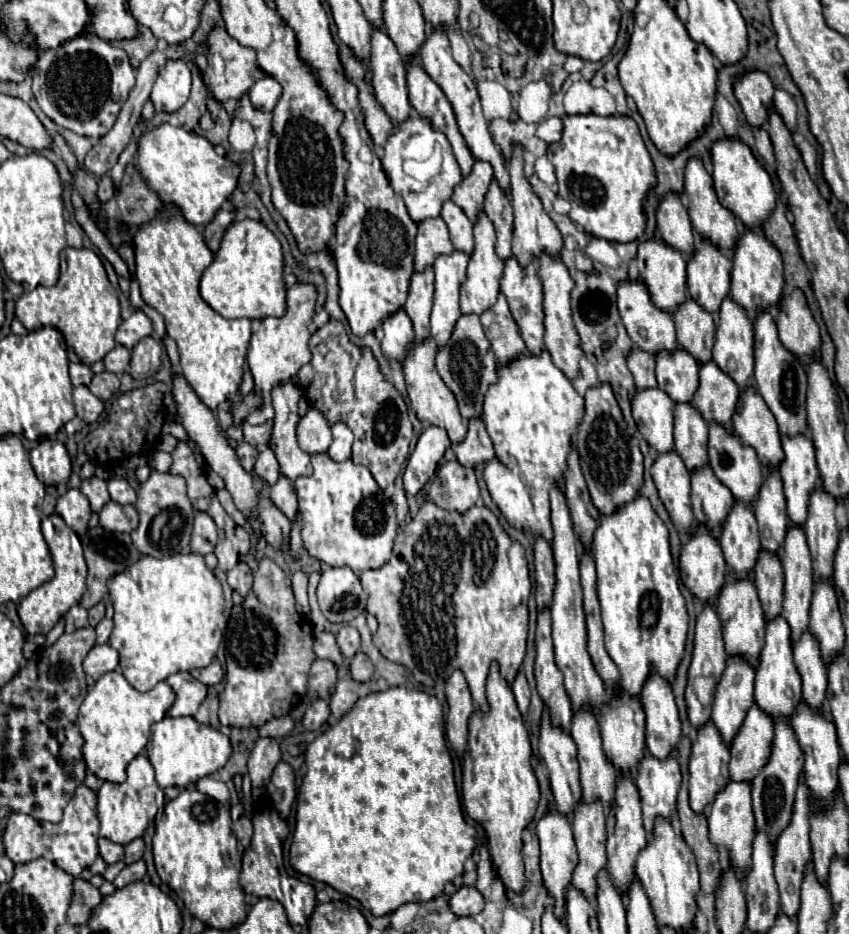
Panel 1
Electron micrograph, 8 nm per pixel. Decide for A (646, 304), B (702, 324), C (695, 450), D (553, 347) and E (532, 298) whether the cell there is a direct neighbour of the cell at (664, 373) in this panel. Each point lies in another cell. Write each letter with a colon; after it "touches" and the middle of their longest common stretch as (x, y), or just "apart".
A: touches (666, 349)
B: touches (689, 353)
C: touches (683, 401)
D: apart
E: apart

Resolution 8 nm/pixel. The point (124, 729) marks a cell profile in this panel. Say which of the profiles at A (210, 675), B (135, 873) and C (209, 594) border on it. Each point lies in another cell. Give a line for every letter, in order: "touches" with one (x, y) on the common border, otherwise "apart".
A: apart
B: apart
C: touches (134, 687)

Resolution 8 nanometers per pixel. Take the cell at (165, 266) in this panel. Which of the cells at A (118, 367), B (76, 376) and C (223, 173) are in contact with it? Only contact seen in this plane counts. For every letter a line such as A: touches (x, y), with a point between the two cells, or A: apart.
A: apart
B: apart
C: touches (183, 216)

